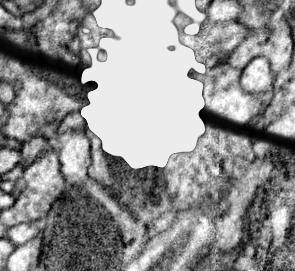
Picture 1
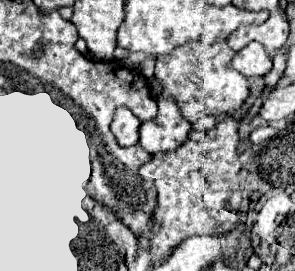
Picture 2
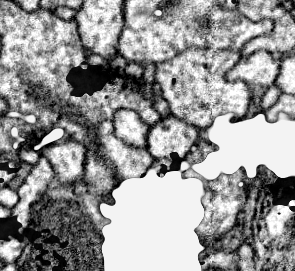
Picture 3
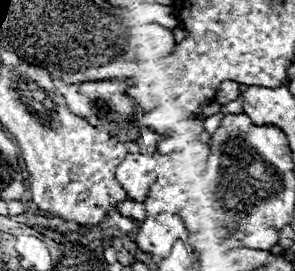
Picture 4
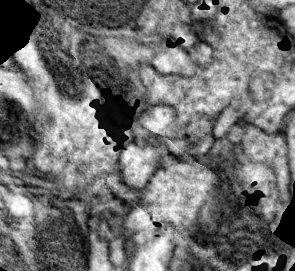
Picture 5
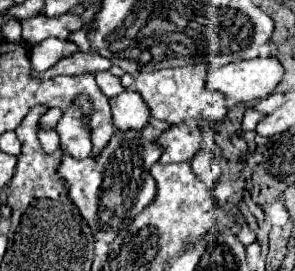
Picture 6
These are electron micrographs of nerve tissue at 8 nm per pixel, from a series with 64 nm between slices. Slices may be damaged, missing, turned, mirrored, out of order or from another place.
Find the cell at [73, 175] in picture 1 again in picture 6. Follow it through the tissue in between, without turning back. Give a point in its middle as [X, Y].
[75, 138]

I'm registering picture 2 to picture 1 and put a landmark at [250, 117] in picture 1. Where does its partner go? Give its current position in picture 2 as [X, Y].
[248, 96]

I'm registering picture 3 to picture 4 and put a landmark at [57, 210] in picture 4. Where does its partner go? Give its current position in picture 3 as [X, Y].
[232, 206]

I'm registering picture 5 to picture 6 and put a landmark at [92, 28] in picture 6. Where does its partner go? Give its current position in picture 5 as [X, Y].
[256, 141]

